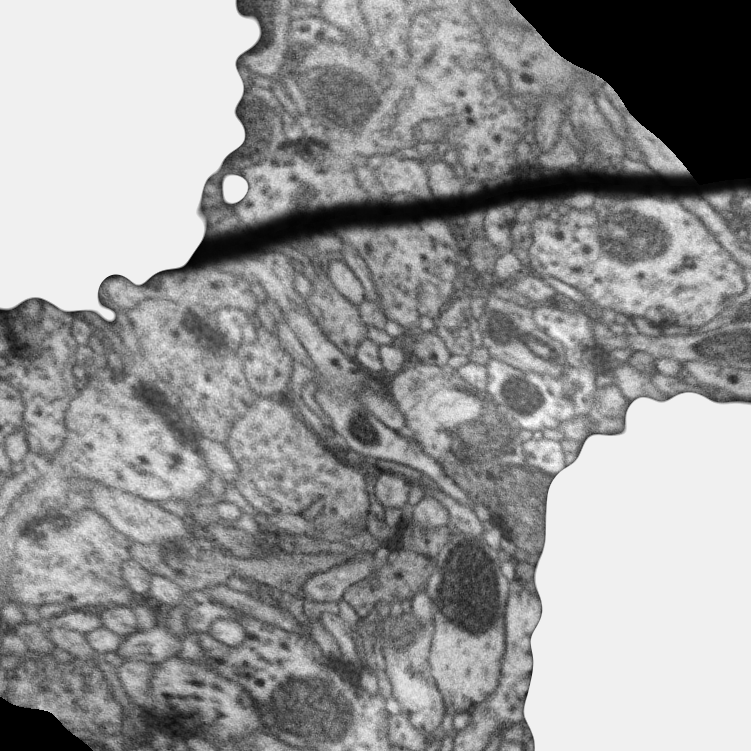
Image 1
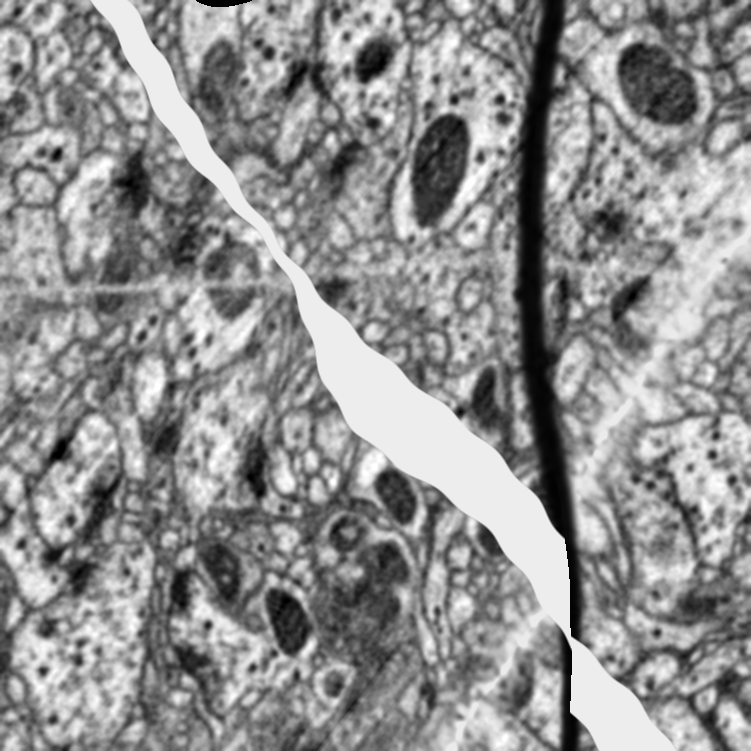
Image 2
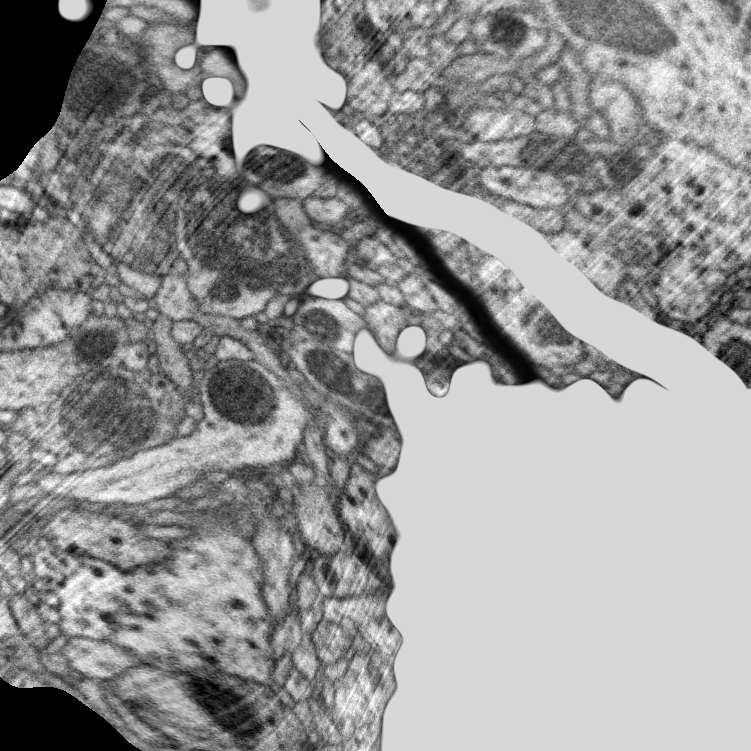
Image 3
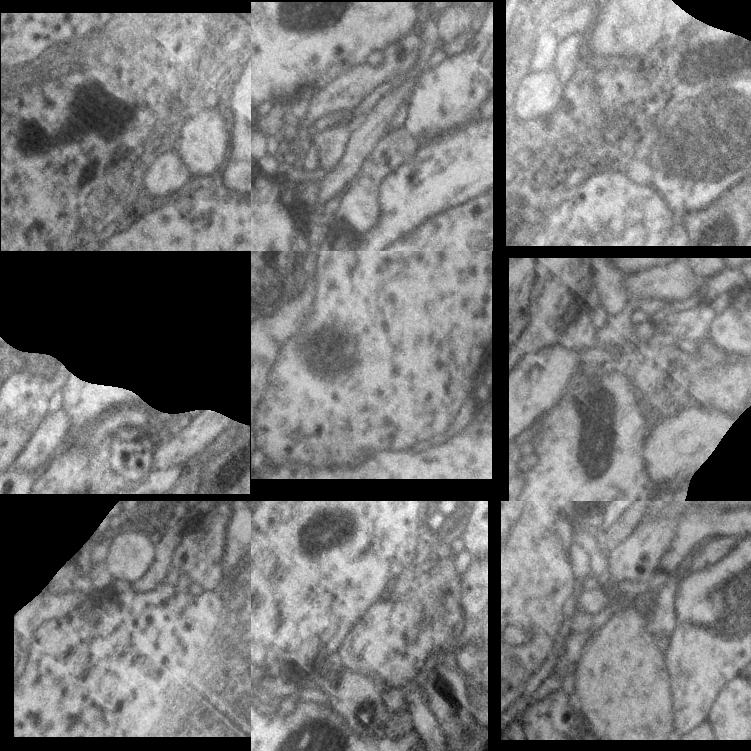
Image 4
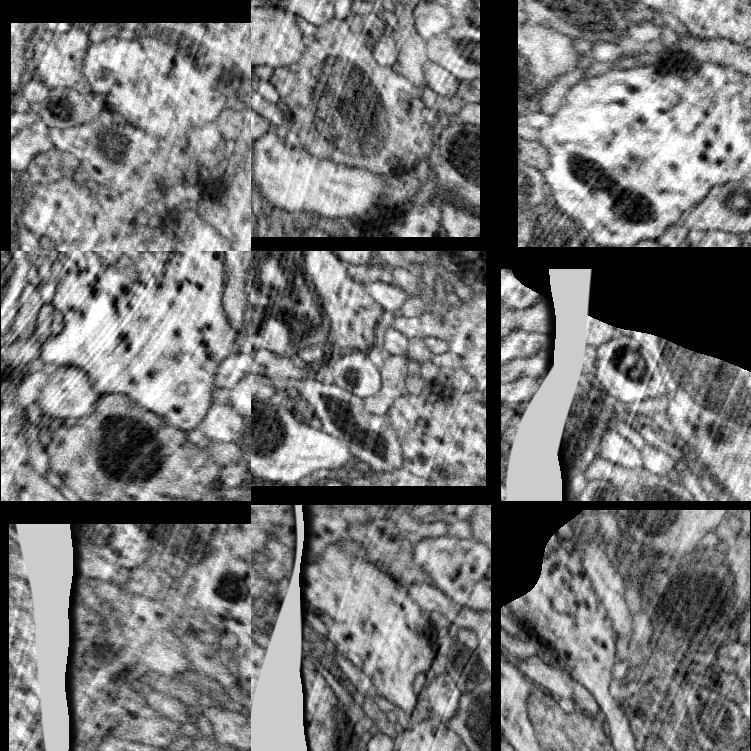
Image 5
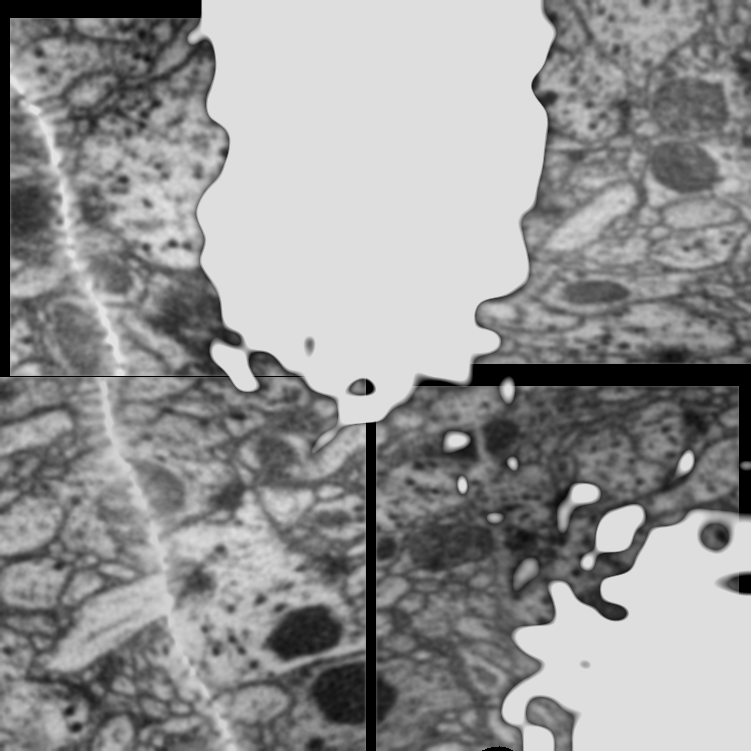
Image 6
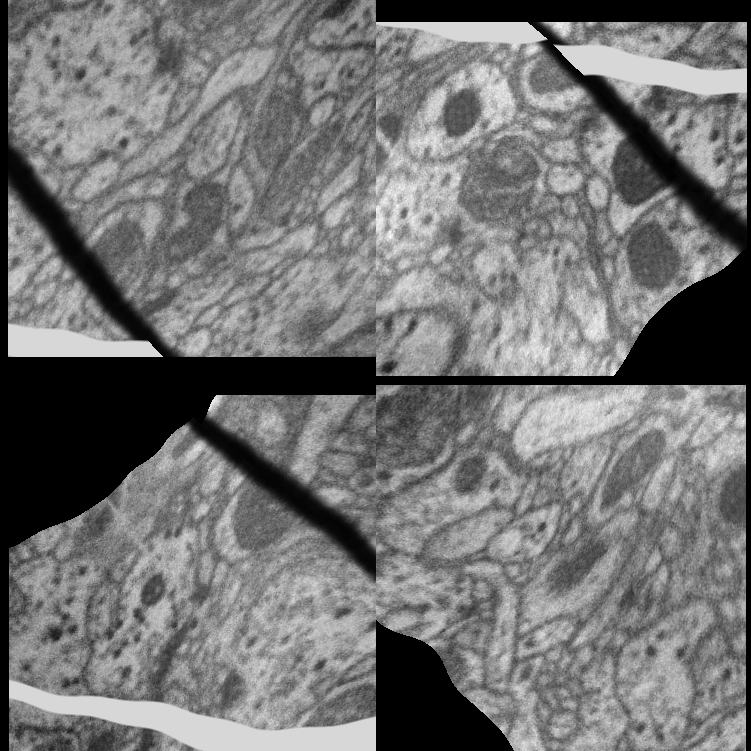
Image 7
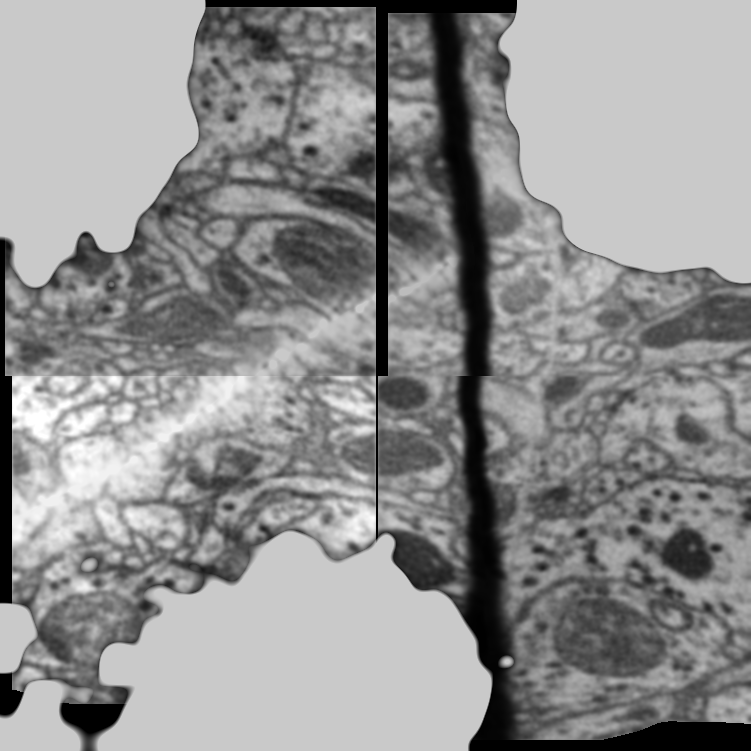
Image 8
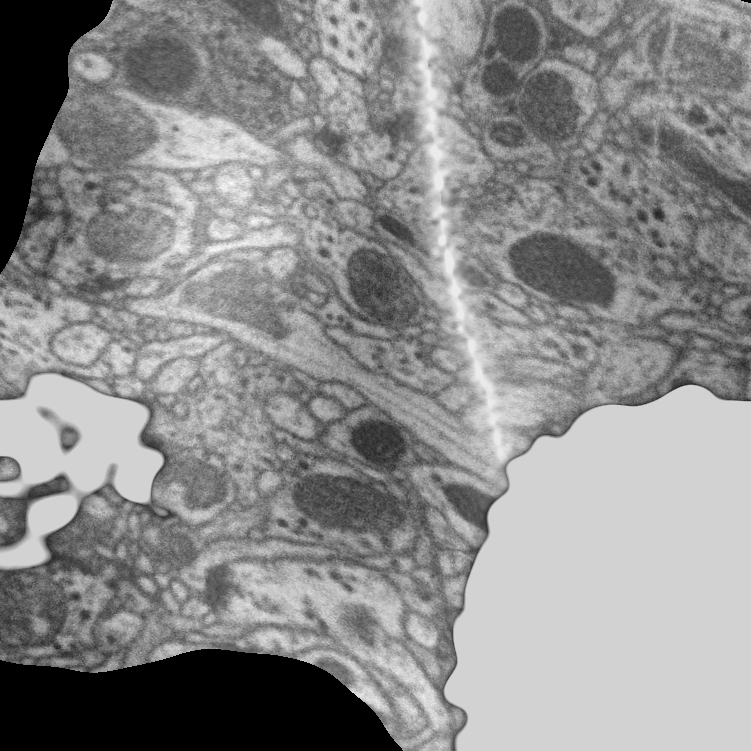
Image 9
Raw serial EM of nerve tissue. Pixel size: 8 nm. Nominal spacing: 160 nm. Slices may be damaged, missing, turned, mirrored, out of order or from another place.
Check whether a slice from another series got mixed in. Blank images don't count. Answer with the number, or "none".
4

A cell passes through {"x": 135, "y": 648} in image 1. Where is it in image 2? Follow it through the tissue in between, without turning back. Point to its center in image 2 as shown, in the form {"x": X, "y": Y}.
{"x": 659, "y": 407}

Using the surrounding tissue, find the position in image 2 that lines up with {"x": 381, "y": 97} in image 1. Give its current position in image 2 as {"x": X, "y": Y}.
{"x": 96, "y": 280}

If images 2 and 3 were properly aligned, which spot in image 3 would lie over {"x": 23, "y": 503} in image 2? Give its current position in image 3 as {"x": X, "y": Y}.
{"x": 474, "y": 34}

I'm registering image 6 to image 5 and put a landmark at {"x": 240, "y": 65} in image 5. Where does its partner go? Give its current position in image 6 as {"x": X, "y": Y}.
{"x": 495, "y": 418}

